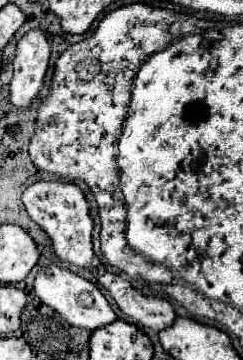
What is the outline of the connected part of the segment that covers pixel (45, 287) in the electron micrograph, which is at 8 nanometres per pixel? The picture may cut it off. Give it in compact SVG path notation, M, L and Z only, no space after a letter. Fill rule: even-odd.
M50 264L50 266L44 266L38 270L36 280L34 280L34 292L40 296L40 300L44 304L54 308L64 320L68 320L70 324L74 324L78 328L96 330L98 326L110 324L116 318L108 300L92 282L88 282L86 278L70 272L68 268L60 268L56 264Z

